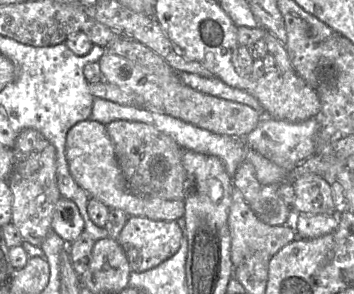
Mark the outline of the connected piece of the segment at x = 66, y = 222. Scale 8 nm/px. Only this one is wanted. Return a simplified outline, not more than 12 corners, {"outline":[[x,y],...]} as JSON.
{"outline":[[61,197],[51,227],[67,244],[84,231],[77,205]]}

